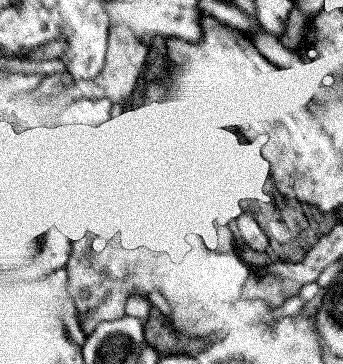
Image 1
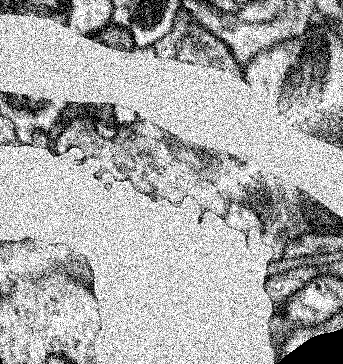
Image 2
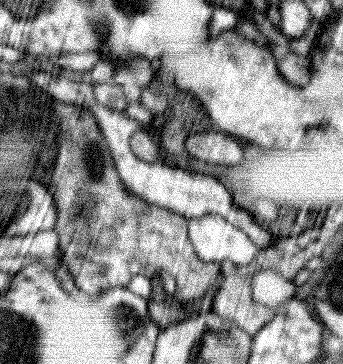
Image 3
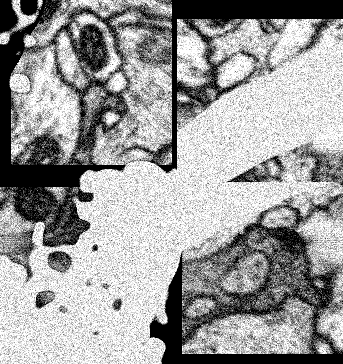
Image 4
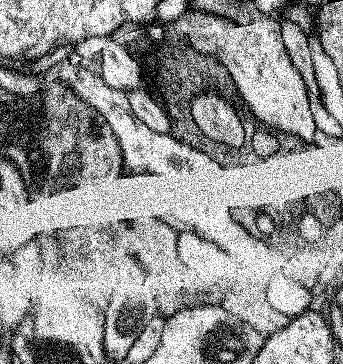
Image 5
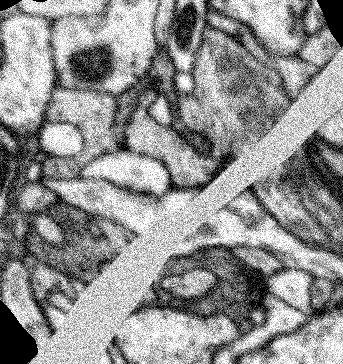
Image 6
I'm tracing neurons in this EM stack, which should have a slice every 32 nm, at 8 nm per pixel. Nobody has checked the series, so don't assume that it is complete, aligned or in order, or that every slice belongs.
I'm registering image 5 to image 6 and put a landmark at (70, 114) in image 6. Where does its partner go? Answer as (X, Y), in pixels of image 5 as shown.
(264, 312)

